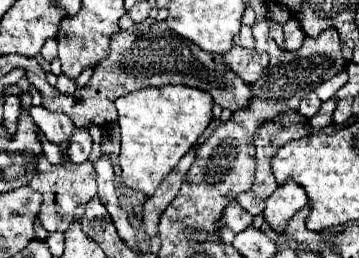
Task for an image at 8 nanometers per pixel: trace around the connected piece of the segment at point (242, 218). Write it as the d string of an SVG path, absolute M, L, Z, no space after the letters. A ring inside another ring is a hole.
M233 201L227 209L225 209L225 213L223 213L223 227L231 227L233 229L233 233L239 233L241 229L245 231L247 227L251 227L251 223L253 223L253 215L249 215L237 201Z

